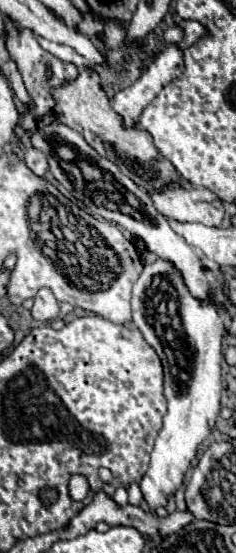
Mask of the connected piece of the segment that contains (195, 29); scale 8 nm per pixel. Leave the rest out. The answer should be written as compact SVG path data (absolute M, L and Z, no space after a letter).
M179 21L179 25L181 25L181 27L183 27L183 31L185 31L183 41L179 43L179 47L181 47L181 49L191 47L195 41L199 41L199 39L207 33L205 25L201 25L199 21Z

